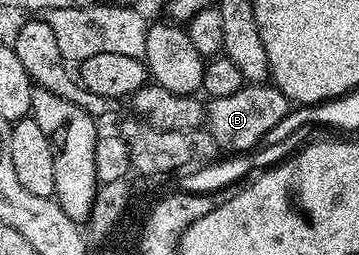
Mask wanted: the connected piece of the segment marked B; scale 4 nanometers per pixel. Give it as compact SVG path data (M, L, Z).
M244 84L229 96L211 98L205 106L205 126L214 145L224 146L227 152L251 152L262 143L263 137L276 127L289 111L289 99L273 84Z

